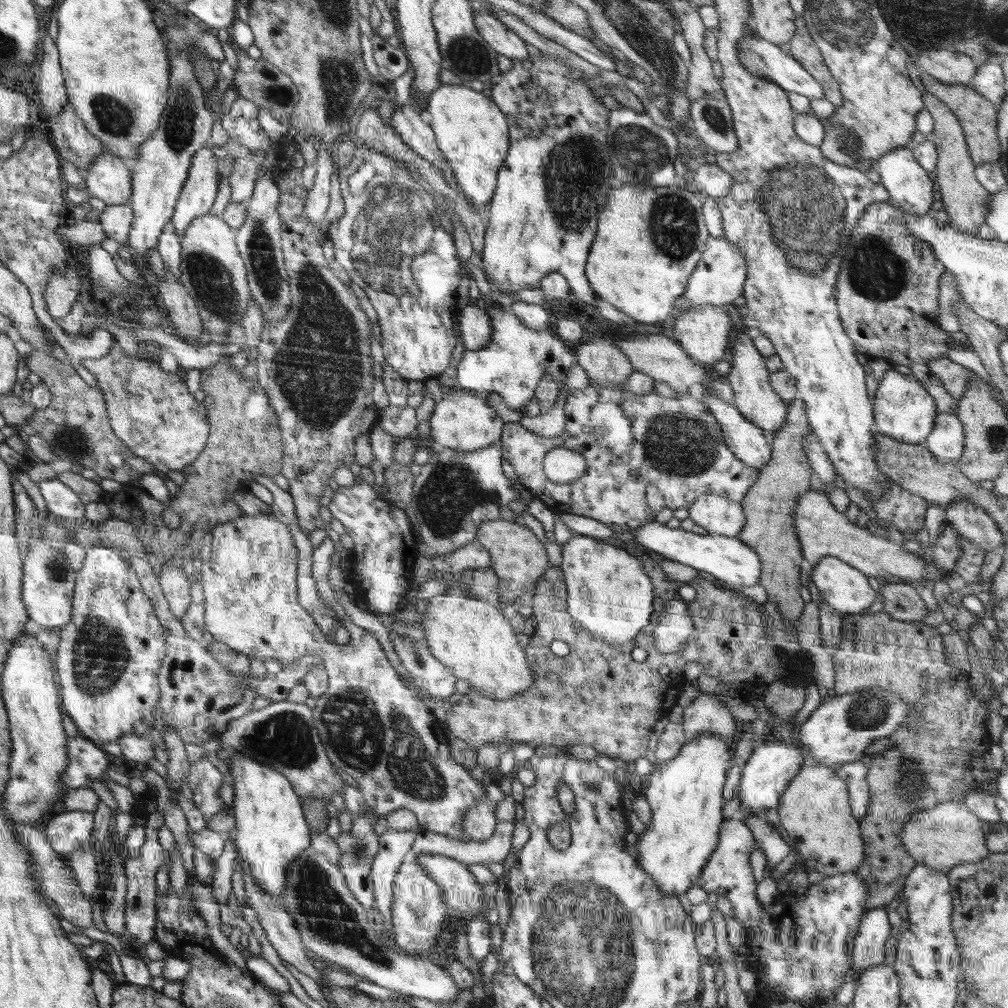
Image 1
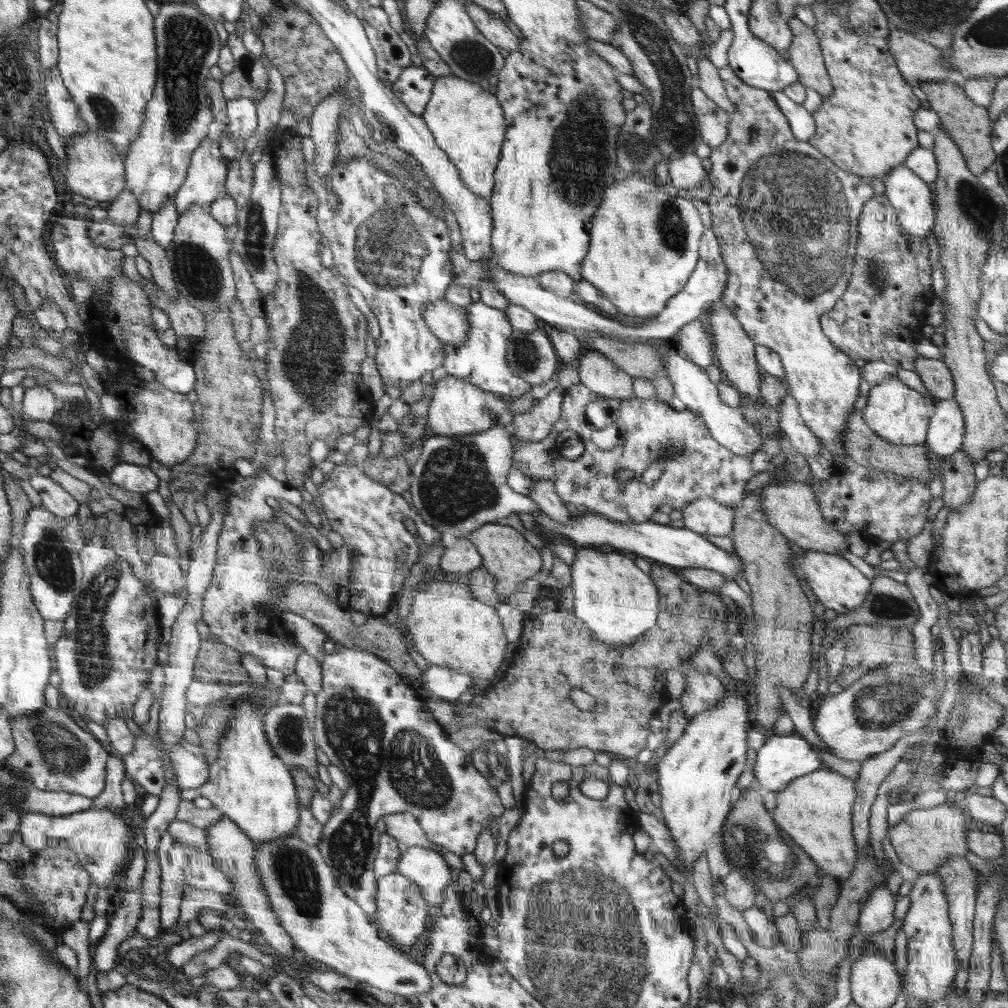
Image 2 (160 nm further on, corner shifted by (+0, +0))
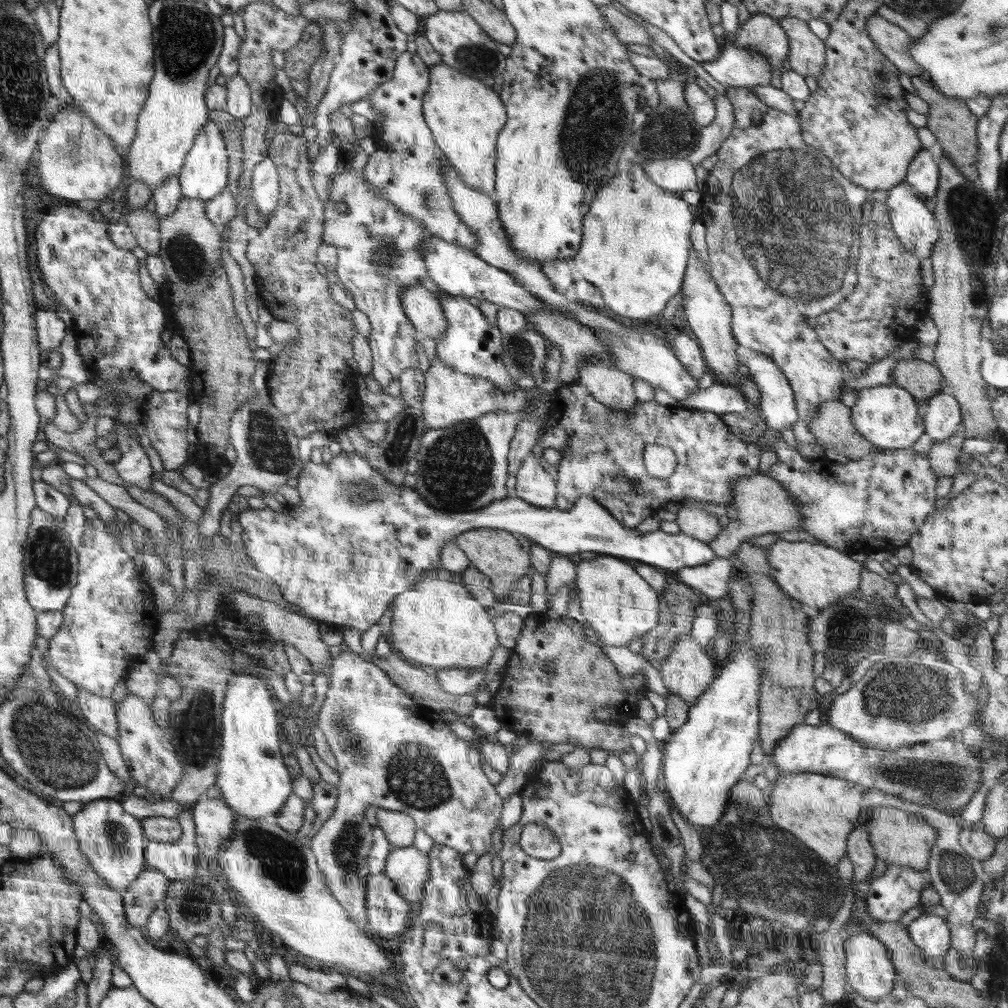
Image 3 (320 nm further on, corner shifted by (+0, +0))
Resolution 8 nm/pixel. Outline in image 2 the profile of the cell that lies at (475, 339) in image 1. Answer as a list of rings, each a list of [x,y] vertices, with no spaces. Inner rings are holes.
[[[435,300],[427,304],[427,309],[422,313],[423,321],[428,325],[429,331],[446,344],[460,346],[466,340],[469,331],[469,322],[464,307],[446,301]]]

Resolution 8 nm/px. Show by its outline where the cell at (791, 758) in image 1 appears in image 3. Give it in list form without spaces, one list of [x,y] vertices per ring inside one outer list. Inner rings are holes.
[[[823,722],[820,725],[796,725],[782,740],[779,740],[774,752],[767,756],[766,764],[776,764],[779,775],[800,772],[836,776],[859,784],[862,790],[869,790],[869,788],[880,790],[880,792],[893,794],[897,798],[920,806],[931,806],[934,810],[958,818],[968,802],[972,800],[972,796],[978,792],[981,784],[984,783],[981,759],[986,758],[987,753],[987,746],[978,749],[962,743],[961,740],[953,741],[948,738],[914,743],[896,750],[875,749],[854,740],[847,733],[843,733]]]

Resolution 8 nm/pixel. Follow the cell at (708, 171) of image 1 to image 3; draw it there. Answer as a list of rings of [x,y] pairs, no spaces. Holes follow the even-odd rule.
[[[668,158],[642,163],[648,178],[664,190],[678,193],[683,190],[694,190],[696,174],[694,166],[687,159]]]

